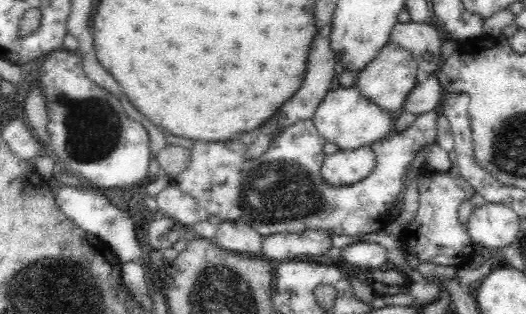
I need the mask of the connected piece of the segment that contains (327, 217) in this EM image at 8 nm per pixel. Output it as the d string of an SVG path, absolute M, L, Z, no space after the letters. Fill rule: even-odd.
M432 110L428 113L418 114L416 115L416 120L406 130L400 133L393 131L388 136L384 137L384 139L375 141L371 145L371 149L375 153L376 165L374 166L374 169L368 174L368 177L364 177L364 179L348 186L340 185L340 187L332 187L331 185L324 183L324 180L320 177L321 164L326 157L323 147L327 141L324 140L324 137L319 134L319 131L316 129L316 126L311 119L296 121L294 125L288 125L288 127L286 127L286 129L284 129L284 131L282 131L276 139L271 140L267 151L257 159L245 158L245 153L248 147L239 139L232 139L231 141L216 141L216 143L213 141L212 143L200 141L194 142L191 149L191 161L188 163L188 167L186 167L180 175L173 176L174 183L176 183L184 193L191 195L196 200L196 203L200 207L203 207L209 215L216 215L216 217L219 217L221 220L242 221L247 223L250 227L252 227L252 229L257 230L257 232L263 237L285 232L302 233L306 230L328 230L328 232L337 234L338 236L360 236L361 234L380 232L384 230L391 221L391 218L389 217L391 207L395 204L397 196L402 192L402 177L404 177L406 169L408 169L408 165L412 163L412 160L416 157L416 153L418 153L420 149L424 149L424 147L428 147L428 145L430 146L436 142L436 119L438 119L438 113L439 110Z

